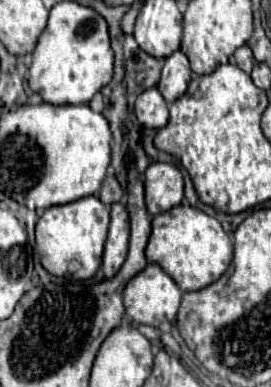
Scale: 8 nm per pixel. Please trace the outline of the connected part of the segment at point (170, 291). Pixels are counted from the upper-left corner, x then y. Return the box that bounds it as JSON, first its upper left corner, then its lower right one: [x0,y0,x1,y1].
[123,264,181,326]

